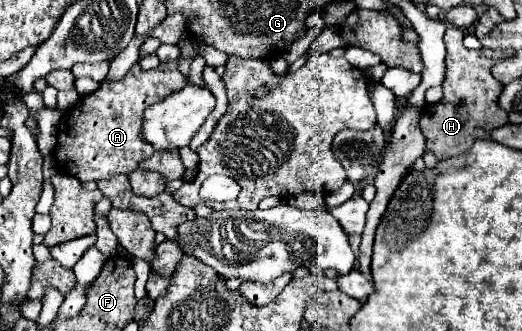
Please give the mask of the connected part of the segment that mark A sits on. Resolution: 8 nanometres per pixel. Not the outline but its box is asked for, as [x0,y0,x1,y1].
[52,63,184,181]

